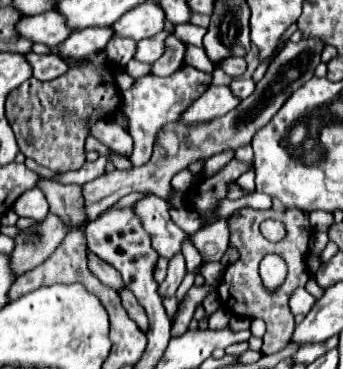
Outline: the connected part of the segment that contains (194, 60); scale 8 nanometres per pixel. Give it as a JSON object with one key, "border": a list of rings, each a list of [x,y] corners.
{"border":[[[186,46],[186,58],[184,58],[190,66],[194,66],[194,68],[198,68],[198,70],[202,70],[202,72],[208,72],[208,74],[212,74],[214,72],[214,66],[208,62],[208,56],[204,54],[204,50],[202,48],[194,48],[194,46]]]}

